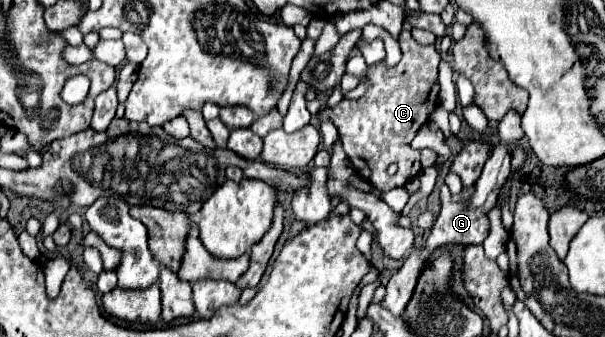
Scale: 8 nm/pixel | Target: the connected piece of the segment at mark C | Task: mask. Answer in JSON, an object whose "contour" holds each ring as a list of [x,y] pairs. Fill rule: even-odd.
{"contour":[[[405,29],[399,33],[399,45],[403,55],[395,67],[387,67],[385,61],[367,67],[365,83],[369,83],[369,87],[359,99],[341,101],[339,105],[325,107],[319,113],[319,121],[329,119],[337,127],[343,151],[347,153],[355,173],[379,191],[403,187],[405,181],[421,173],[419,151],[411,149],[411,141],[417,131],[429,121],[431,111],[437,107],[439,95],[437,65],[441,57],[435,45],[415,43],[415,39],[411,39],[411,33]],[[391,163],[399,167],[395,177],[387,175],[387,167]]]}

